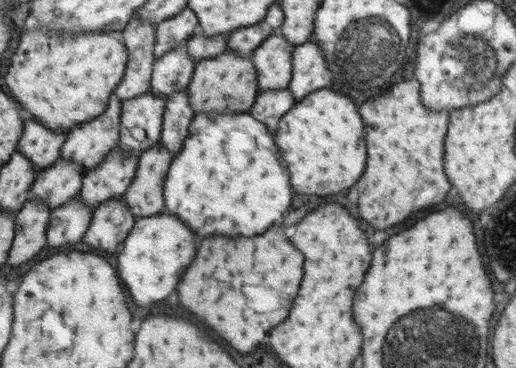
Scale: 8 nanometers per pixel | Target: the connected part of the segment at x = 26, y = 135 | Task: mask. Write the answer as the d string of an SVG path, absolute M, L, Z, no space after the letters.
M34 118L24 119L24 128L18 150L30 160L31 165L38 172L43 168L52 166L61 156L61 148L67 134L51 131L47 126L41 125Z

